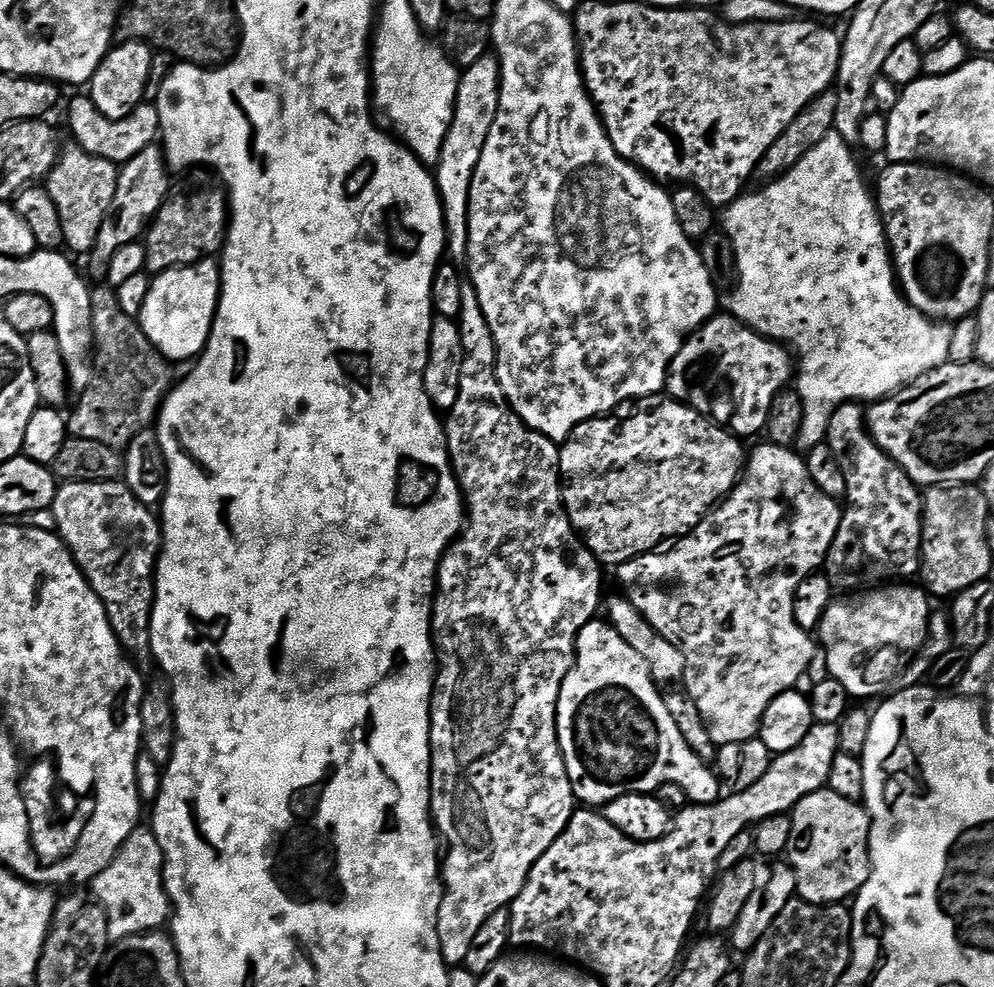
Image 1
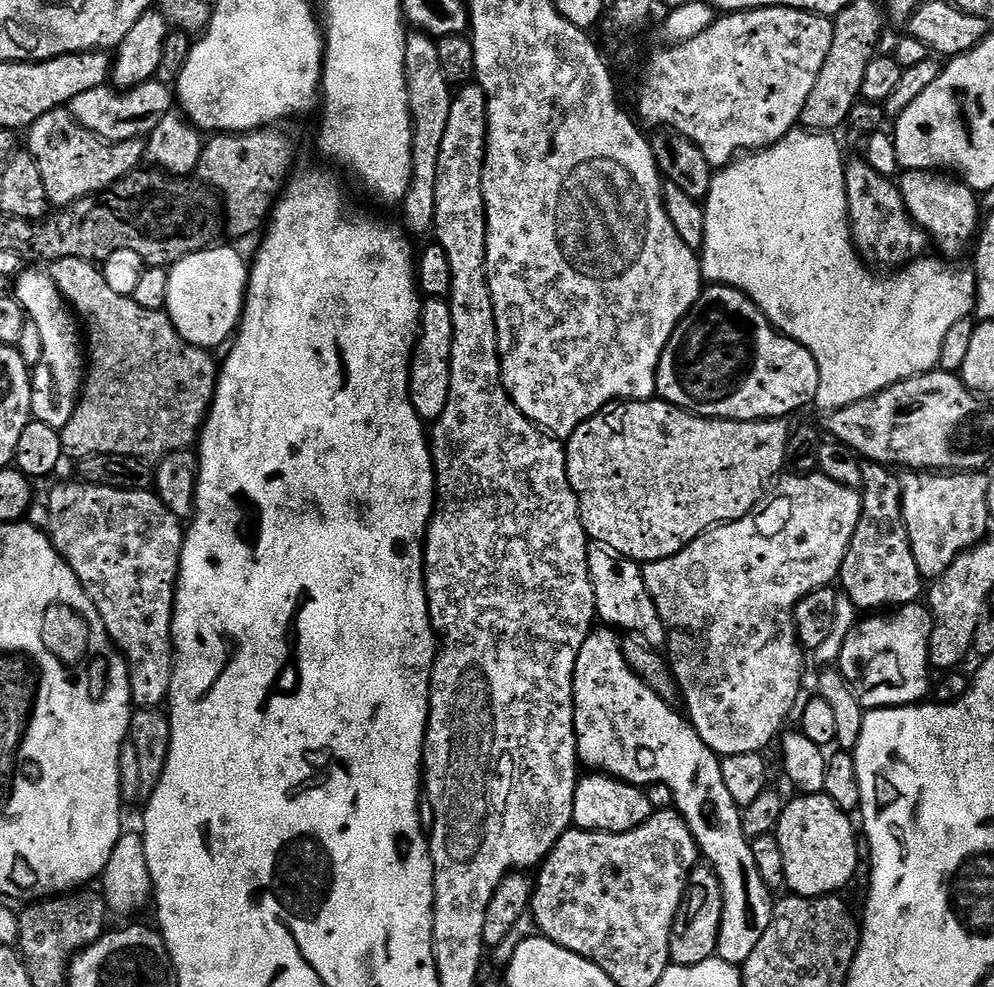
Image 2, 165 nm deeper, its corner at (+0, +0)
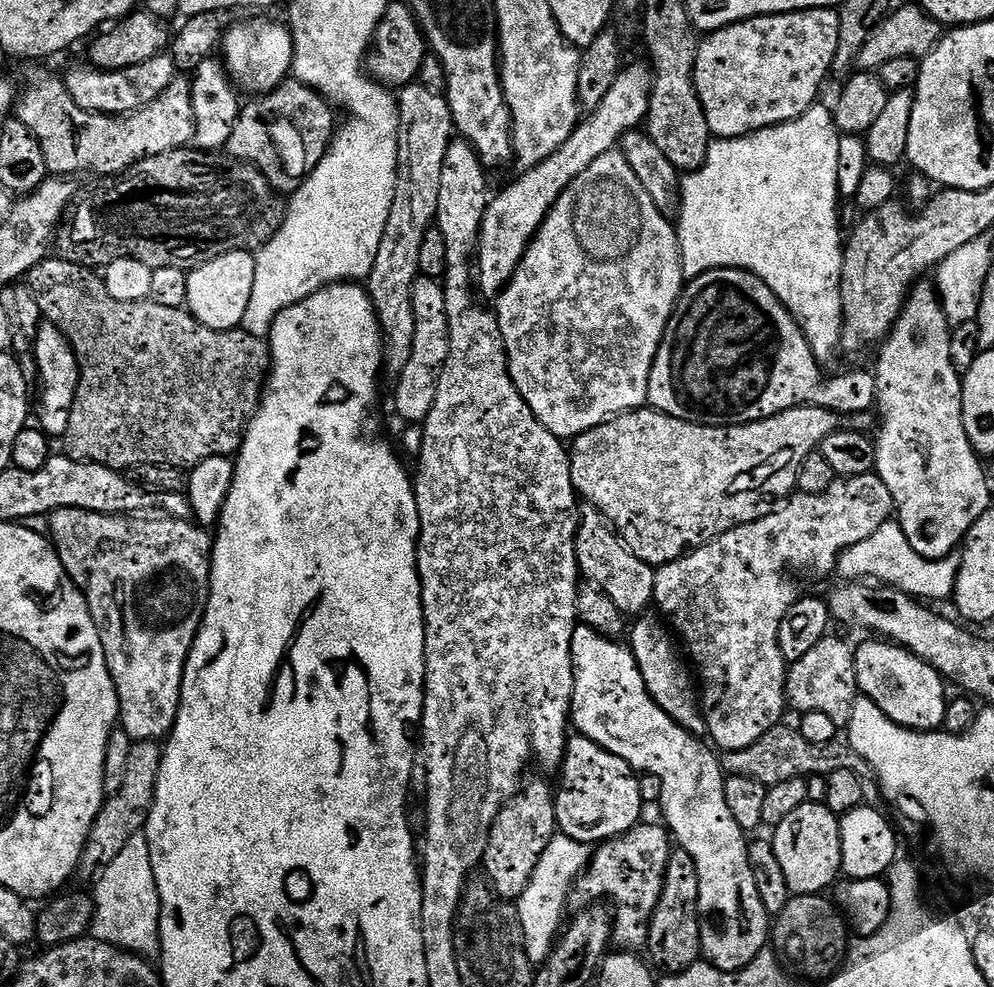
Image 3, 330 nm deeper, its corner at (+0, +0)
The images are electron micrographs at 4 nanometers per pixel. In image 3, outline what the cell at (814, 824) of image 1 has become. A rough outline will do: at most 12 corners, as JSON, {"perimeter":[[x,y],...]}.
{"perimeter":[[798,806],[775,825],[774,854],[792,893],[837,883],[840,817]]}

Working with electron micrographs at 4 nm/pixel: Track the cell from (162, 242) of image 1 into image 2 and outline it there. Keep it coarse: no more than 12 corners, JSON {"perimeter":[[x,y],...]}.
{"perimeter":[[280,126],[213,135],[195,175],[236,240],[259,233],[293,175]]}

